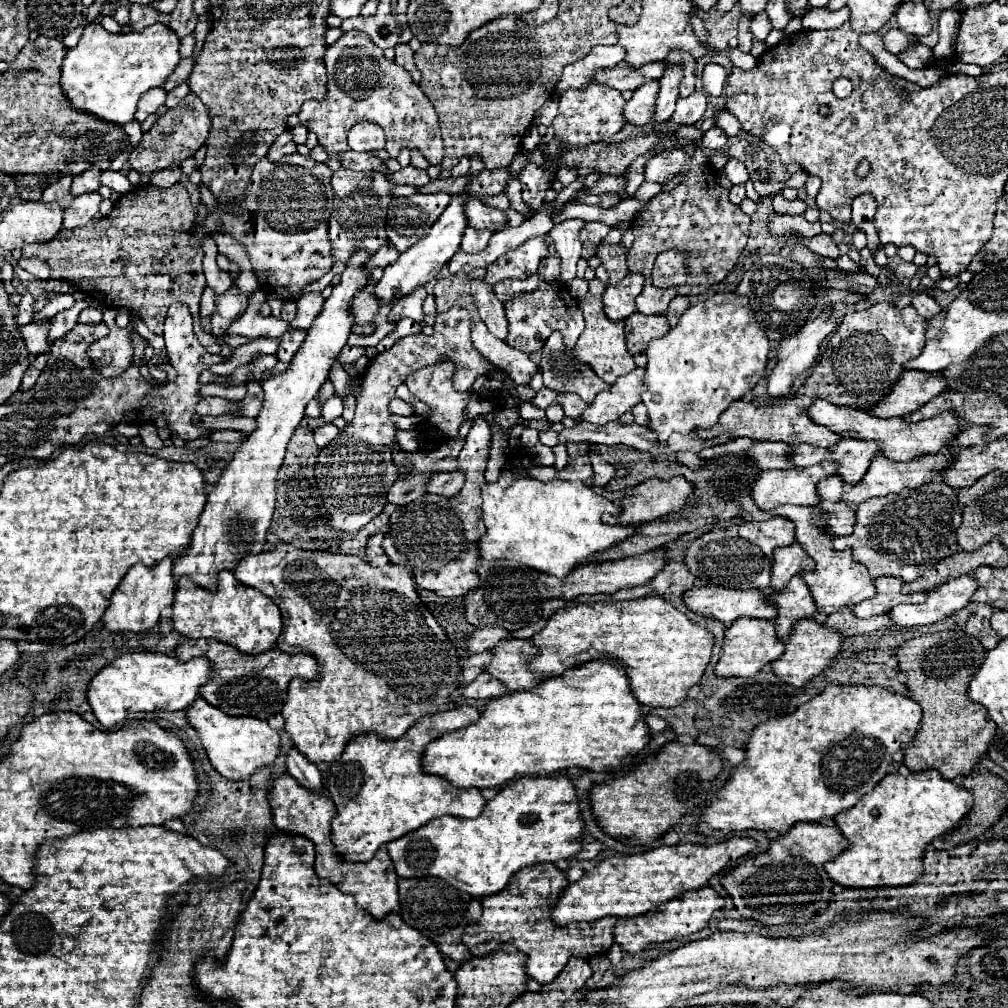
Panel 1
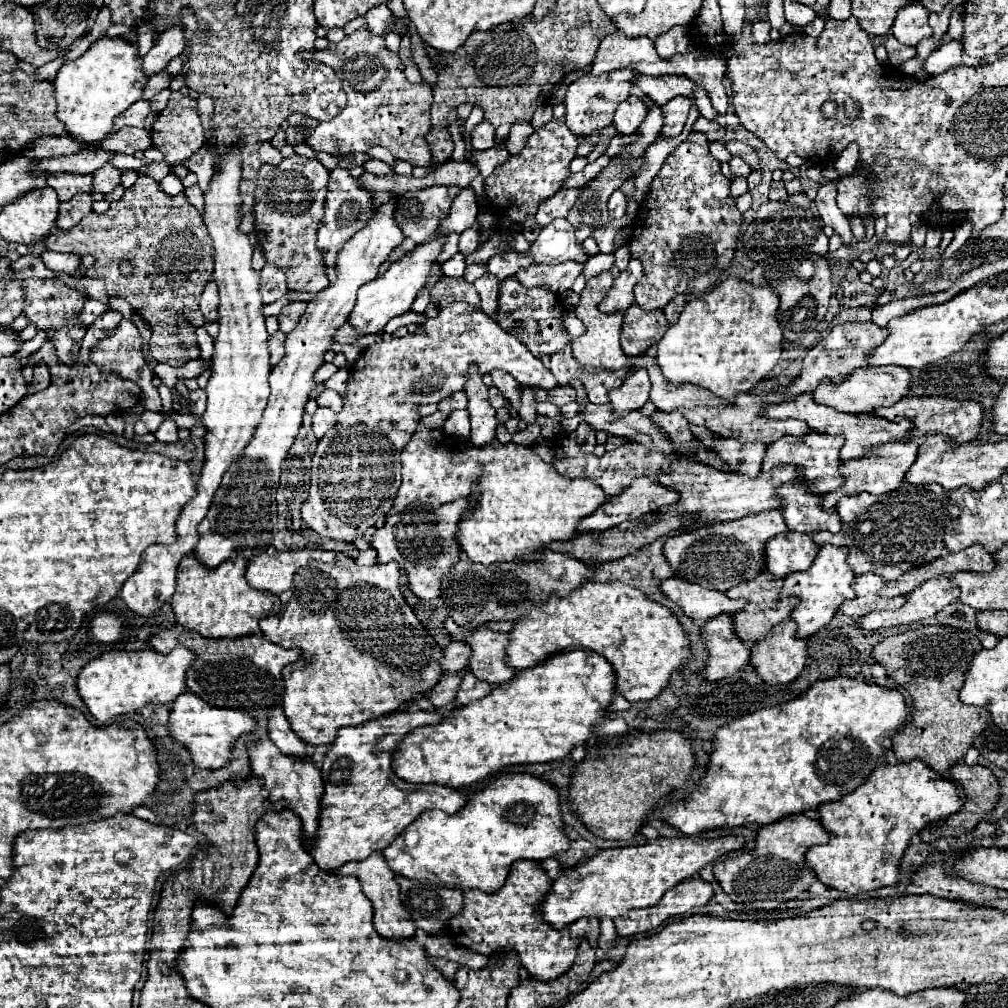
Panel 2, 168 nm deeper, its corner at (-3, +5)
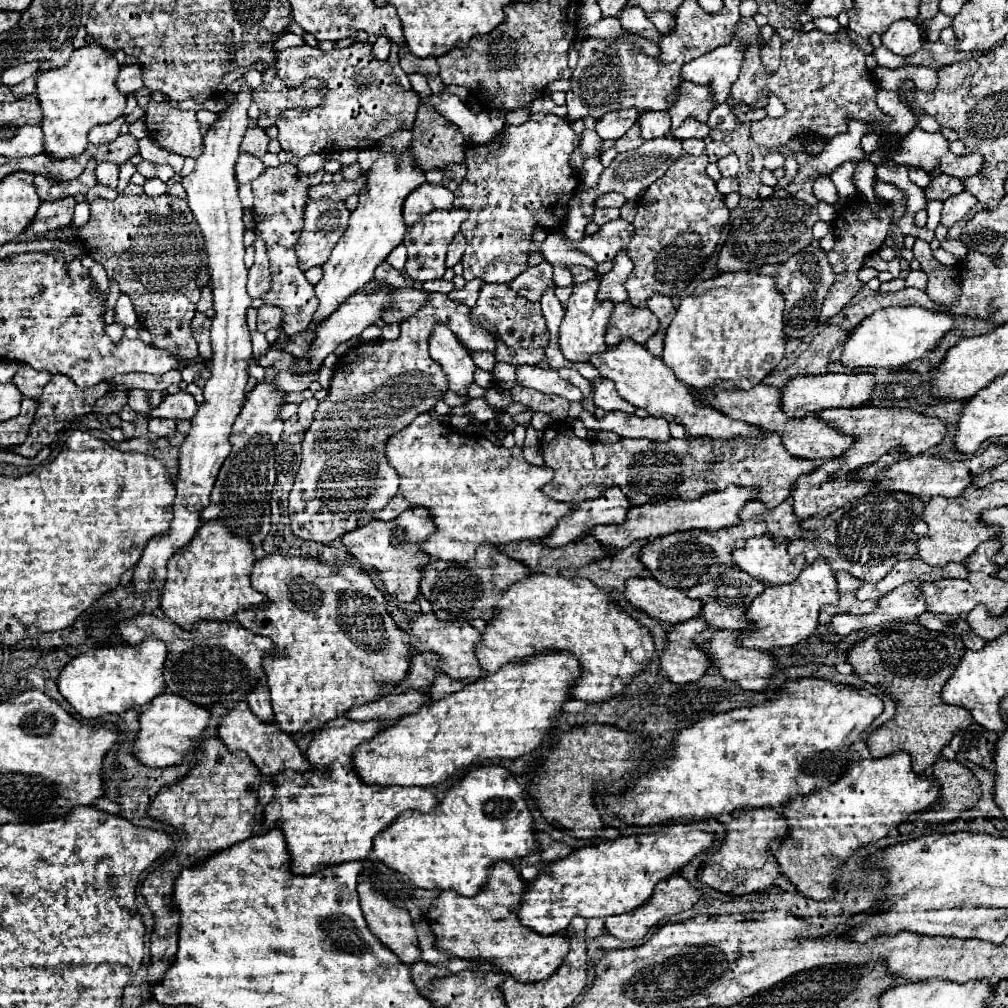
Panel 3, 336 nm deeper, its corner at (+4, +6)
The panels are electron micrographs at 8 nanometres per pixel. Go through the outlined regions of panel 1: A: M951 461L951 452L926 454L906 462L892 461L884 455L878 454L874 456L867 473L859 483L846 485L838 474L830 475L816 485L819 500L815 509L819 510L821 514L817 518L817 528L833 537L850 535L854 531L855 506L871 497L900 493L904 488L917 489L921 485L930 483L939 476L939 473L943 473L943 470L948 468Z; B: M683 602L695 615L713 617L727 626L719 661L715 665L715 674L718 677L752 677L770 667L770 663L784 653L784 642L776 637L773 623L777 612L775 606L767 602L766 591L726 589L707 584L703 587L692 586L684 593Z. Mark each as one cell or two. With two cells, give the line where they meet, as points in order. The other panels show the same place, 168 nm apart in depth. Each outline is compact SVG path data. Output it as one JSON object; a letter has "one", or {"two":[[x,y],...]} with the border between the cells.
{"A":{"two":[[846,485],[842,490],[840,499],[854,506]]},"B":{"two":[[772,620],[742,616],[736,618],[727,626]]}}

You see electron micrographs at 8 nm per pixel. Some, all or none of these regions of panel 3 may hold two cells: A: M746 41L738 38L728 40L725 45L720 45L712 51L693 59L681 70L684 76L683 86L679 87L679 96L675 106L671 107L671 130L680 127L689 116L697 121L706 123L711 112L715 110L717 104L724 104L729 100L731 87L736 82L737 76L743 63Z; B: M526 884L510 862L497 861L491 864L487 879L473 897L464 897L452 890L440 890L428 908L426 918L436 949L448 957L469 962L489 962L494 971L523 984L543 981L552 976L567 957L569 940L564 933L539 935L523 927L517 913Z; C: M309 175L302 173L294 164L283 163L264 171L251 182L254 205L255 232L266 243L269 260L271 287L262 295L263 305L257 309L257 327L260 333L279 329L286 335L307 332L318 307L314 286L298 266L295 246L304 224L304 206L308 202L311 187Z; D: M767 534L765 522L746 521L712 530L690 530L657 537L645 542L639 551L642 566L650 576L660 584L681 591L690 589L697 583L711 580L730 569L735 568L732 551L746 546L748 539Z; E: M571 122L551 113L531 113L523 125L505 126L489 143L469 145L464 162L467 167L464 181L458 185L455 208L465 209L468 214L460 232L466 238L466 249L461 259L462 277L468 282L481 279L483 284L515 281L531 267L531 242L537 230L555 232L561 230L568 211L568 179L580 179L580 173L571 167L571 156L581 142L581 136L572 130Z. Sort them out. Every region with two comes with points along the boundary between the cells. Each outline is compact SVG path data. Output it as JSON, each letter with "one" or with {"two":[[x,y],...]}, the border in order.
{"A":{"two":[[685,80],[688,79],[694,83],[708,86],[712,91],[716,104]]},"B":"one","C":{"two":[[264,304],[274,306],[280,310],[282,315],[279,328]]},"D":"one","E":"one"}

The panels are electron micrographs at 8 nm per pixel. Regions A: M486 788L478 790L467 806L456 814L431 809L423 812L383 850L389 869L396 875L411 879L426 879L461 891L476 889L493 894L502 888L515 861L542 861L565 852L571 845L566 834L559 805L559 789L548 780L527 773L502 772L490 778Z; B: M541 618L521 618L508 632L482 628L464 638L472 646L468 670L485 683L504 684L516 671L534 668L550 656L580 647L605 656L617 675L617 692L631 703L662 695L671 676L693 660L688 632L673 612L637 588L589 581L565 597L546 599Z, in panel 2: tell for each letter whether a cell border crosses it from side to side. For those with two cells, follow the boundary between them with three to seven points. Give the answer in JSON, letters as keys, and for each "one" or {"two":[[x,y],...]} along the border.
{"A":"one","B":{"two":[[508,633],[509,643],[506,647],[506,660],[515,671]]}}

